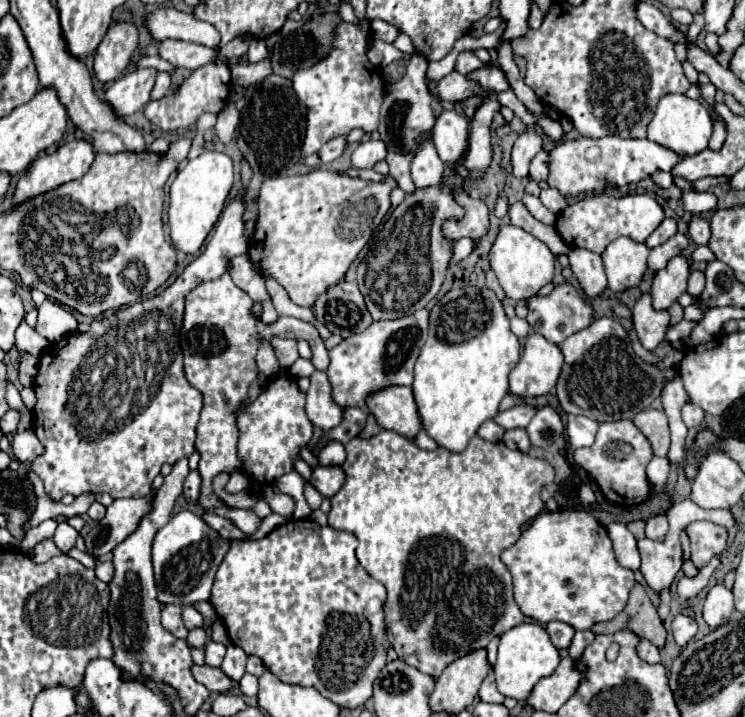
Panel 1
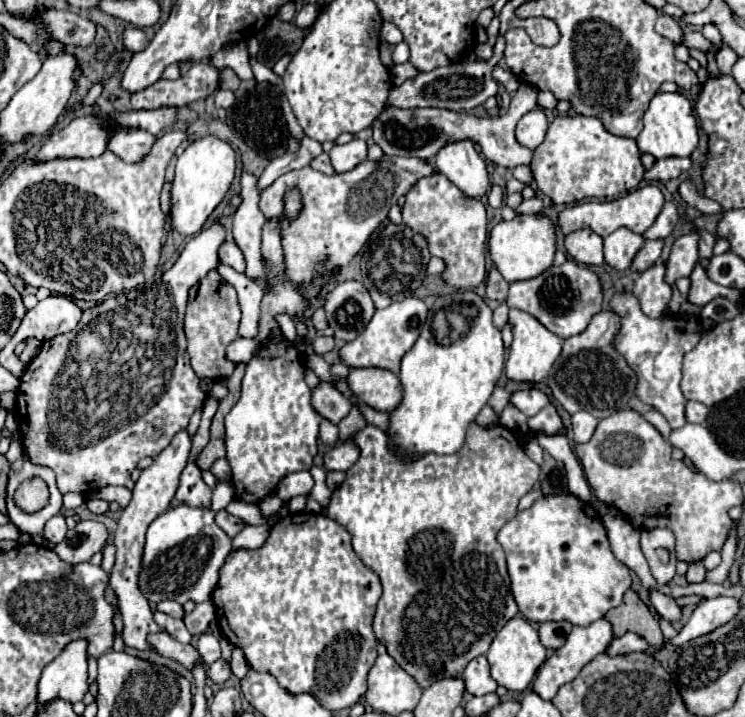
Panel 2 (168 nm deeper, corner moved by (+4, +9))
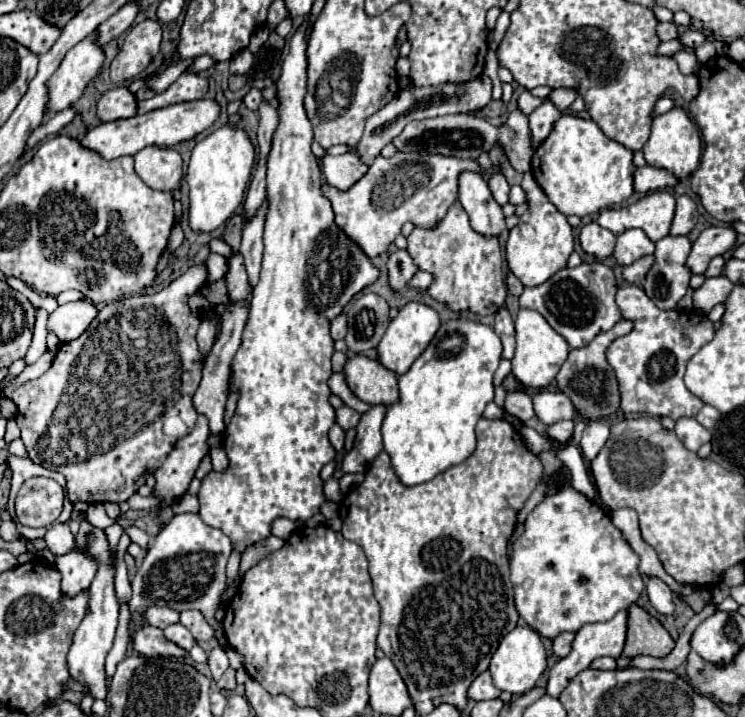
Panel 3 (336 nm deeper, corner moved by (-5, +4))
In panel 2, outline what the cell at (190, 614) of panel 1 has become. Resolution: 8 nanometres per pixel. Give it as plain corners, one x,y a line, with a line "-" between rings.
162,601
156,609
168,613
168,615
172,615
172,617
178,617
178,619
182,619
182,617
186,615
186,613
184,613
184,607
182,607
180,603
176,603
176,601

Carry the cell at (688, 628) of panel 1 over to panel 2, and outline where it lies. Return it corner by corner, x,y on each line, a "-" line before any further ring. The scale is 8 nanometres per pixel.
652,591
650,599
652,599
652,605
656,607
656,611
660,613
660,617
664,617
668,621
678,621
682,617
682,609
676,605
676,601
672,597
666,597
658,591

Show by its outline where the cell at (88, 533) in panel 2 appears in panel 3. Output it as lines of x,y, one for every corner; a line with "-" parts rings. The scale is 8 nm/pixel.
75,548
63,556
57,556
55,568
61,572
63,596
77,596
79,592
87,590
97,572
95,560
87,552

